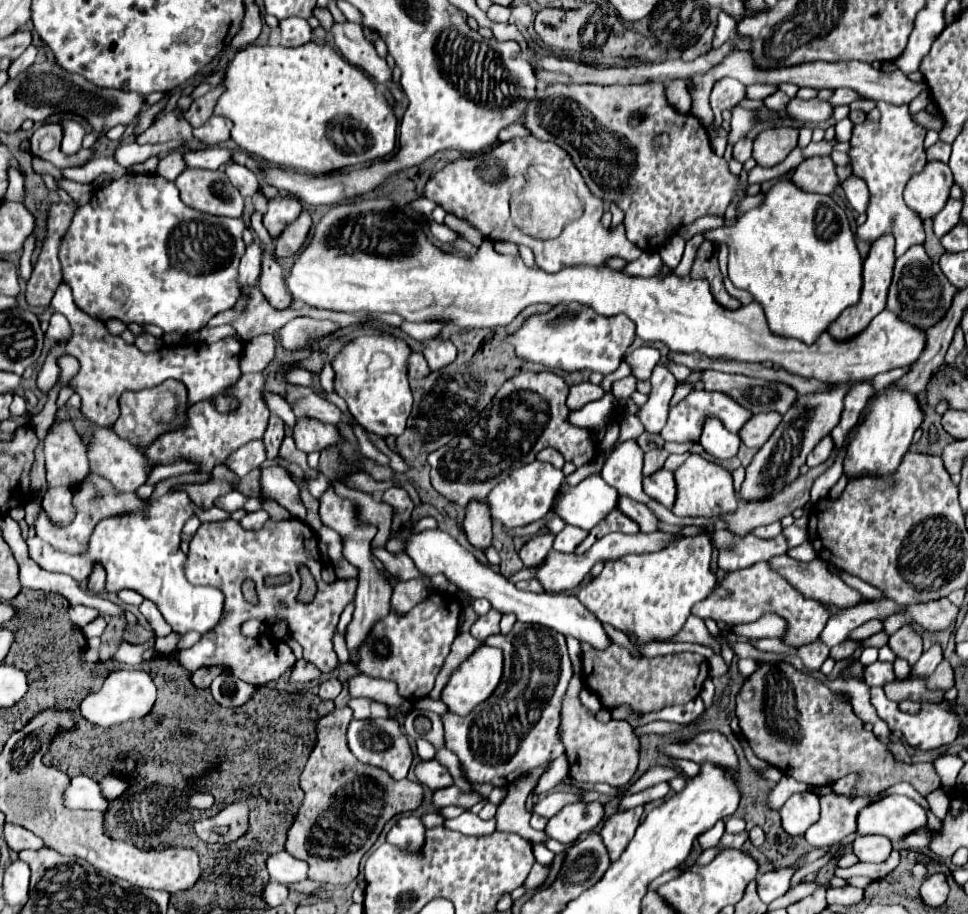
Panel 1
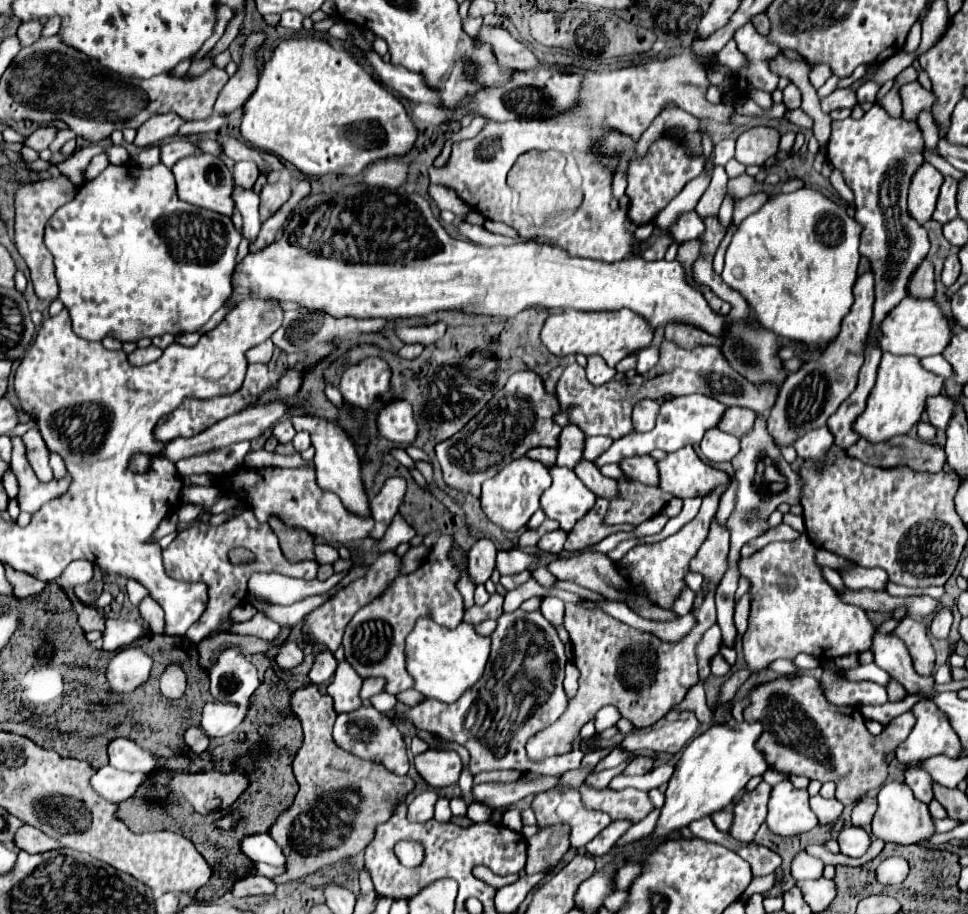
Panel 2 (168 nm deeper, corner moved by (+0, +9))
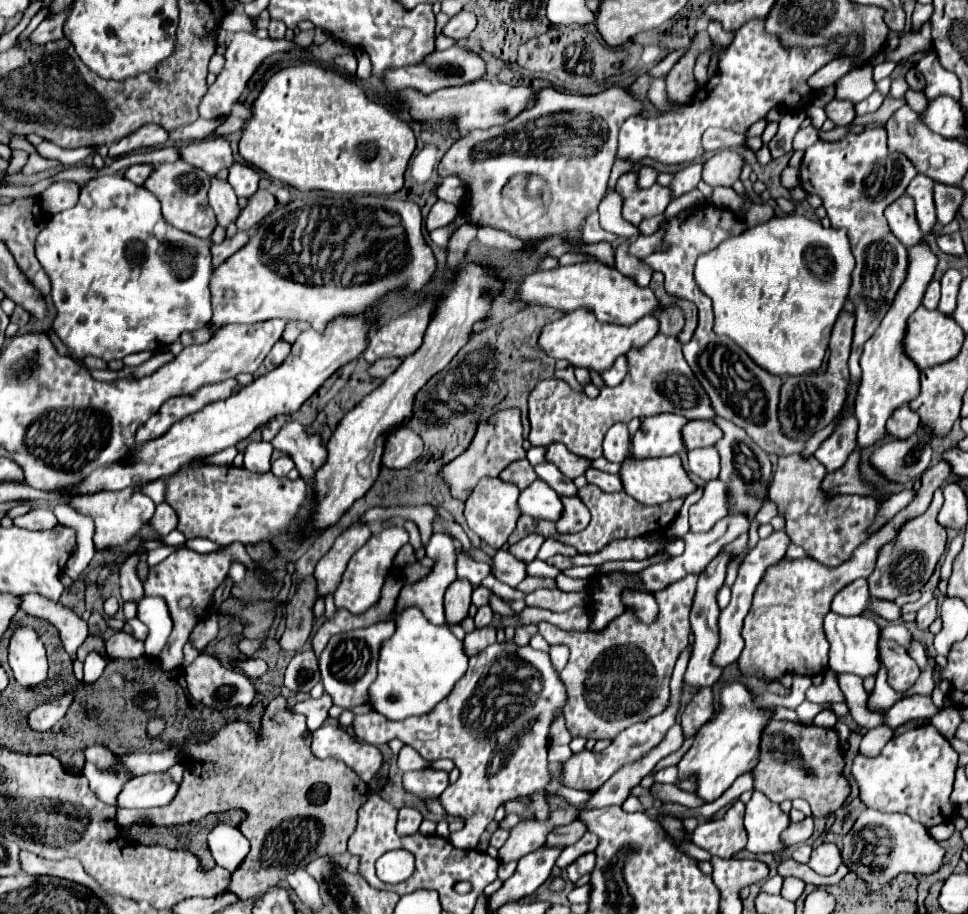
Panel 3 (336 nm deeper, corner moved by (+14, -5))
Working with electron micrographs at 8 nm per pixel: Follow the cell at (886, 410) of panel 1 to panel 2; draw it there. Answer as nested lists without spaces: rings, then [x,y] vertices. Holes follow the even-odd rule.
[[[884,353],[878,367],[876,385],[868,397],[864,413],[854,421],[854,431],[862,439],[874,441],[874,443],[882,443],[882,441],[888,441],[890,437],[908,433],[920,421],[920,415],[926,409],[926,399],[942,391],[942,383],[944,379],[934,373],[928,373],[918,363],[918,357],[912,357],[912,355],[898,357],[898,355]]]

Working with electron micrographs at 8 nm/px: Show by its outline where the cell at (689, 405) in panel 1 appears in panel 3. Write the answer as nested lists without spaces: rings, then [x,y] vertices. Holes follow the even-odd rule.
[[[668,413],[646,417],[634,435],[632,457],[650,459],[680,453],[684,449],[680,431],[686,425],[686,421],[688,419],[680,415],[668,415]]]

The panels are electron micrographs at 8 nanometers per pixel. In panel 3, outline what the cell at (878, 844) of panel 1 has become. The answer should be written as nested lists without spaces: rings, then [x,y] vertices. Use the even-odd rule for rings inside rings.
[[[820,843],[820,845],[816,845],[812,849],[808,865],[818,875],[832,875],[842,865],[840,849],[836,845],[832,845],[832,843]]]

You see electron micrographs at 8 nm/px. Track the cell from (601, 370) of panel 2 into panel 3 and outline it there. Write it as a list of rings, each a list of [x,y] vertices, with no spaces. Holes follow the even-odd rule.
[[[572,365],[566,367],[566,369],[562,369],[562,371],[554,371],[554,377],[556,377],[556,379],[564,379],[570,387],[582,391],[582,385],[580,385],[580,383],[576,381],[576,377],[574,377],[574,367],[572,367]]]

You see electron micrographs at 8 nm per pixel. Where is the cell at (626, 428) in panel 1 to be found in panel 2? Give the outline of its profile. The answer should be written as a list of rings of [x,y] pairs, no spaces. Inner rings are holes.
[[[586,437],[586,447],[584,447],[584,459],[594,461],[600,453],[604,453],[614,441],[610,437]]]

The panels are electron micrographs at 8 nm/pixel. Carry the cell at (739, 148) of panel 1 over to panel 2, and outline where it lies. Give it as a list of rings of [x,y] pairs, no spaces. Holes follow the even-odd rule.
[[[724,139],[716,145],[716,157],[714,157],[714,163],[716,165],[726,165],[732,157],[734,157],[734,145],[736,145],[736,139]]]

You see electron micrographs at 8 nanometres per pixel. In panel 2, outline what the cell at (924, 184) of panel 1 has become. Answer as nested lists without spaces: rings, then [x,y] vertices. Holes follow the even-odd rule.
[[[924,161],[914,173],[908,189],[908,211],[920,225],[924,225],[932,217],[940,187],[942,173]]]

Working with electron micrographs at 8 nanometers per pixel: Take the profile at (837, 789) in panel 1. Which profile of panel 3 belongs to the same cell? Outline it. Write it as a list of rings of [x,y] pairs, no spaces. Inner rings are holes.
[[[806,817],[803,821],[793,824],[781,834],[781,840],[785,846],[794,846],[806,841],[814,831],[812,817]]]

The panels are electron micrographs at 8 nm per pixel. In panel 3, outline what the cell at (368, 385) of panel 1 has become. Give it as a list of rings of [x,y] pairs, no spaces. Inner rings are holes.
[[[404,425],[388,435],[382,463],[390,469],[404,469],[412,461],[420,459],[420,455],[422,455],[422,439]]]

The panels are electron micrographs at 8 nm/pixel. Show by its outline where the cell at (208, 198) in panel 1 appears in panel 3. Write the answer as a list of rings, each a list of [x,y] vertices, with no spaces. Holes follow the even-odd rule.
[[[174,161],[174,163],[162,163],[156,165],[152,175],[144,181],[144,189],[156,195],[156,199],[162,203],[162,215],[164,219],[174,225],[180,231],[186,231],[194,237],[210,237],[214,227],[216,227],[216,215],[208,203],[208,187],[210,187],[210,177],[200,171],[198,167],[192,167],[184,161]]]

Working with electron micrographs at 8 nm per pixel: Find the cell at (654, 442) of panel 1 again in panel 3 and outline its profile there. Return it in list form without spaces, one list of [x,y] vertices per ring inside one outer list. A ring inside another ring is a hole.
[[[656,335],[648,345],[628,351],[628,375],[616,387],[602,387],[596,399],[568,387],[562,379],[540,381],[528,397],[528,419],[532,447],[546,447],[552,441],[562,441],[574,455],[586,459],[602,457],[602,439],[614,423],[628,423],[658,413],[676,413],[686,419],[712,419],[708,395],[692,375],[684,361],[682,343],[672,335]]]

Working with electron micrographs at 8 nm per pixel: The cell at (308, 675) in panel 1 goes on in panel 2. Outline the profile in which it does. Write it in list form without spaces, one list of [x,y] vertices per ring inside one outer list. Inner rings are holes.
[[[284,643],[276,655],[276,663],[280,669],[292,669],[304,661],[304,653],[296,643]]]

